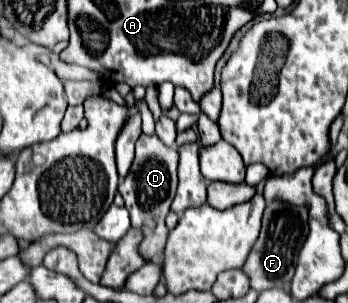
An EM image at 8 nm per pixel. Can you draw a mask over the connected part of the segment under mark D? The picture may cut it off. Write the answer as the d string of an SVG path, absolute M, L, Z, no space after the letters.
M145 136L137 140L135 148L135 160L133 166L125 178L125 182L119 184L119 192L125 200L125 208L131 214L131 224L143 232L143 242L141 242L141 254L147 260L155 260L163 256L163 248L167 242L167 226L165 226L165 216L169 214L169 206L173 202L175 190L177 190L177 148L165 148L157 136Z

